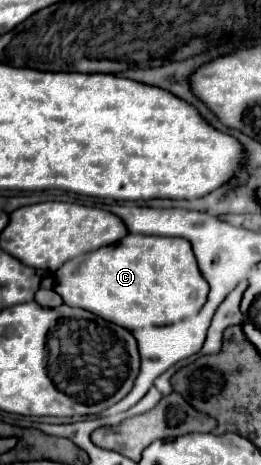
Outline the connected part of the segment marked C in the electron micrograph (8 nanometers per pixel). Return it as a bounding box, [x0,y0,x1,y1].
[56,235,210,329]

